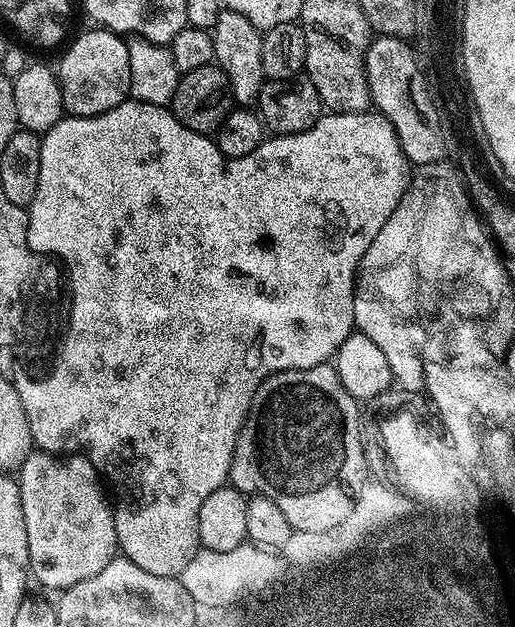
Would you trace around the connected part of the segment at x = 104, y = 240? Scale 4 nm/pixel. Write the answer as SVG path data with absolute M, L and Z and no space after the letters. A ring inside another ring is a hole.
M127 99L119 106L107 110L98 116L71 116L66 115L50 132L44 133L41 142L41 161L39 162L39 190L35 190L35 198L30 202L27 209L29 217L29 229L27 230L27 242L31 250L43 250L51 253L52 256L63 258L65 270L69 272L69 289L74 295L75 307L71 310L71 330L69 331L69 340L65 343L64 356L57 356L57 363L54 366L52 379L48 382L41 382L39 379L25 378L17 384L17 393L21 396L23 410L27 414L27 426L31 426L31 438L34 445L40 451L51 452L54 454L73 454L76 452L83 453L86 460L92 462L94 468L106 481L113 483L113 492L117 495L117 504L113 508L113 521L115 522L115 534L117 535L117 547L123 553L126 560L135 562L135 566L140 566L142 570L147 570L147 574L159 574L160 576L180 577L181 571L188 569L193 562L193 555L199 551L201 539L199 538L199 506L203 506L207 494L215 490L226 487L229 480L229 471L233 461L233 451L237 445L237 439L241 433L241 427L245 424L245 416L249 413L249 403L253 400L253 395L257 393L257 387L272 376L275 372L286 372L296 368L310 368L320 364L330 363L336 357L339 346L355 331L353 323L353 296L355 281L357 278L357 268L361 264L363 254L371 242L375 242L375 234L383 230L383 222L391 218L395 206L403 198L405 189L409 187L411 179L411 165L403 150L399 146L399 138L387 122L387 118L376 110L367 112L335 112L332 114L322 115L320 120L315 122L307 130L299 134L287 134L279 136L270 135L262 140L261 145L251 154L243 158L231 158L227 160L222 152L217 149L216 143L206 133L187 130L183 122L174 118L172 111L168 107L160 104L148 104L139 102L135 99ZM95 340L101 340L101 348L83 348L91 346ZM75 358L75 366L69 366L67 360ZM71 368L87 368L91 370L91 376L71 376Z

